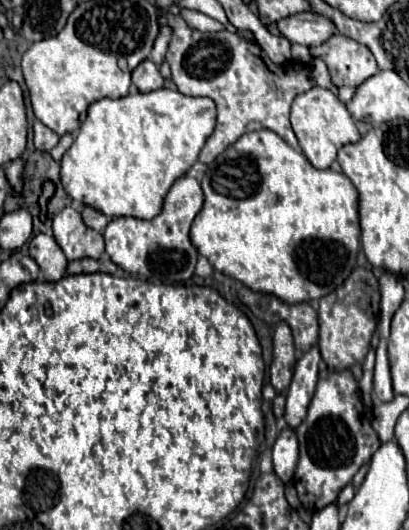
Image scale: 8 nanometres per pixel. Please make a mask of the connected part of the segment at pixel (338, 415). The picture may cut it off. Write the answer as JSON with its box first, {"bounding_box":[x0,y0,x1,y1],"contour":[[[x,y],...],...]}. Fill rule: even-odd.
{"bounding_box":[295,367,381,513],"contour":[[[321,367],[315,395],[305,421],[295,429],[299,439],[299,465],[295,471],[295,487],[301,505],[317,513],[337,501],[339,491],[353,479],[363,463],[381,447],[377,433],[371,427],[369,413],[361,401],[357,381],[349,369],[331,371]]]}

